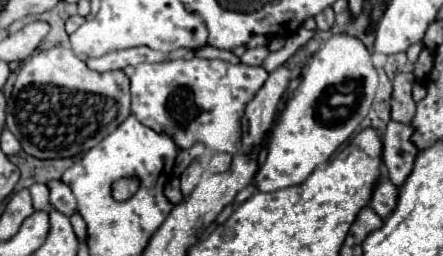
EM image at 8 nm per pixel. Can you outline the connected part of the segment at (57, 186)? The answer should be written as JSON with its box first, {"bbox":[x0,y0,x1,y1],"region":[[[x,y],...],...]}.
{"bbox":[47,180,77,216],"region":[[[51,180],[47,182],[49,186],[49,202],[53,206],[53,210],[71,216],[77,210],[77,200],[73,196],[73,192],[69,190],[67,184],[63,184],[61,180]]]}

